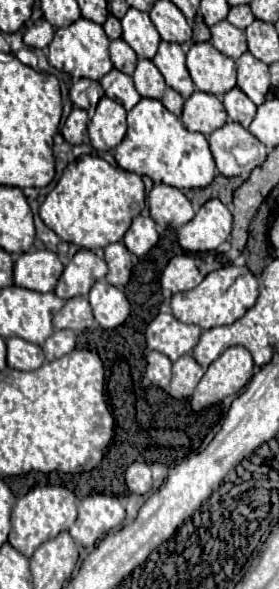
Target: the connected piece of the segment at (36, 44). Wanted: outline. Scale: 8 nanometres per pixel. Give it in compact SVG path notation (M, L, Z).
M41 18L41 20L33 22L33 24L25 30L23 42L25 42L29 48L47 48L49 42L51 42L51 38L53 38L53 32L55 32L53 26L51 26L45 18Z

